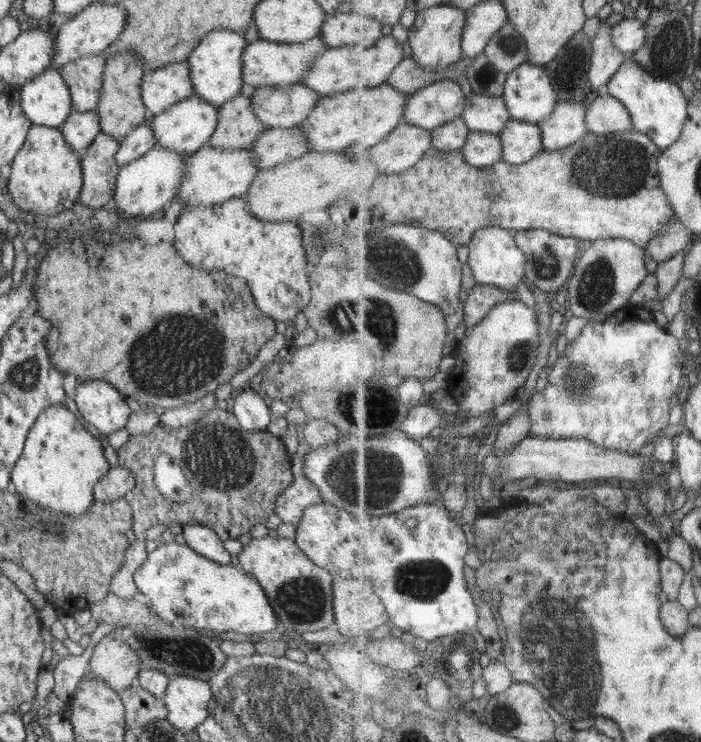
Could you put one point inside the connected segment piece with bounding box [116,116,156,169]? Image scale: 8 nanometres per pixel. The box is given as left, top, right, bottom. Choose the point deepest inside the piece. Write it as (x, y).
(137, 142)

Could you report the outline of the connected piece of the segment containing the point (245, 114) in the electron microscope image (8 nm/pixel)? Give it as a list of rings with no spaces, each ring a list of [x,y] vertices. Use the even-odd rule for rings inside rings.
[[[238,94],[218,108],[218,125],[207,145],[215,149],[250,149],[264,130],[252,110],[252,98]]]

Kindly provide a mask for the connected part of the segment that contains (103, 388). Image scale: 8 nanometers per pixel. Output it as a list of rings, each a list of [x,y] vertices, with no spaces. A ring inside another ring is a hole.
[[[82,379],[77,383],[74,400],[78,417],[100,431],[103,439],[127,427],[132,410],[110,382]]]

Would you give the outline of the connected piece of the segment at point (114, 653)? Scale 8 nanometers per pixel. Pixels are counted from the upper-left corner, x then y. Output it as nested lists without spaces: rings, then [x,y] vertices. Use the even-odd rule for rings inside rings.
[[[112,631],[95,645],[87,673],[102,678],[112,690],[120,693],[137,683],[141,664],[138,652],[118,640]]]

